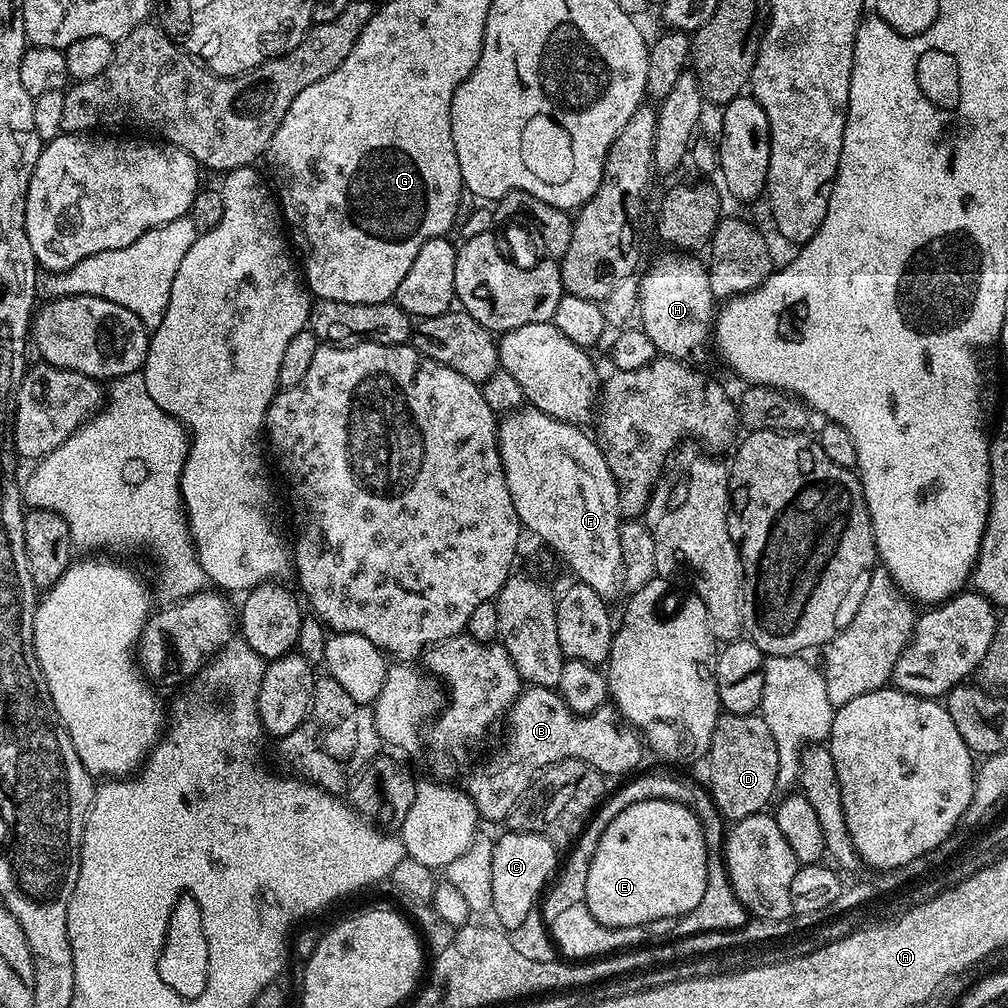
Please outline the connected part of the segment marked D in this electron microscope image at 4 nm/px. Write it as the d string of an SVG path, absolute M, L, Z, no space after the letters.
M721 713L718 722L715 724L715 732L712 735L711 746L707 755L708 766L708 789L712 794L712 800L719 809L721 815L729 821L735 822L742 817L748 817L763 811L766 804L771 800L774 790L778 785L778 750L774 736L766 725L763 716L752 713L750 715L734 715L732 713Z

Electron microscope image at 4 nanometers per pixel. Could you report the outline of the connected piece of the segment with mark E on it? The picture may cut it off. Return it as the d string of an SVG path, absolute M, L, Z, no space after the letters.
M676 800L634 802L630 806L626 806L626 810L622 810L622 814L618 814L618 818L614 818L614 822L610 822L610 826L606 826L606 830L602 830L602 838L598 838L594 858L590 858L590 875L586 877L586 894L583 904L590 910L590 914L594 914L594 918L598 918L598 922L611 928L629 928L639 924L655 925L656 920L670 919L669 921L671 921L673 918L685 916L690 910L694 910L694 906L698 906L702 902L702 894L706 894L707 865L708 847L704 841L704 827L701 826L700 819L686 805L679 804Z

